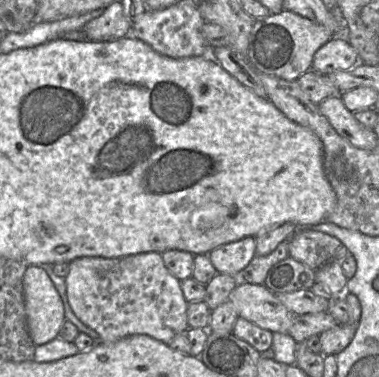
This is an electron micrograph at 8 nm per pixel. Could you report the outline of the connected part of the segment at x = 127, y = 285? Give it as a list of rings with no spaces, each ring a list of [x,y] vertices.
[[[158,252],[118,258],[77,258],[69,263],[65,283],[72,311],[83,324],[99,334],[100,343],[113,343],[130,335],[143,334],[168,344],[176,335],[189,329],[188,302],[181,281],[166,268]]]

